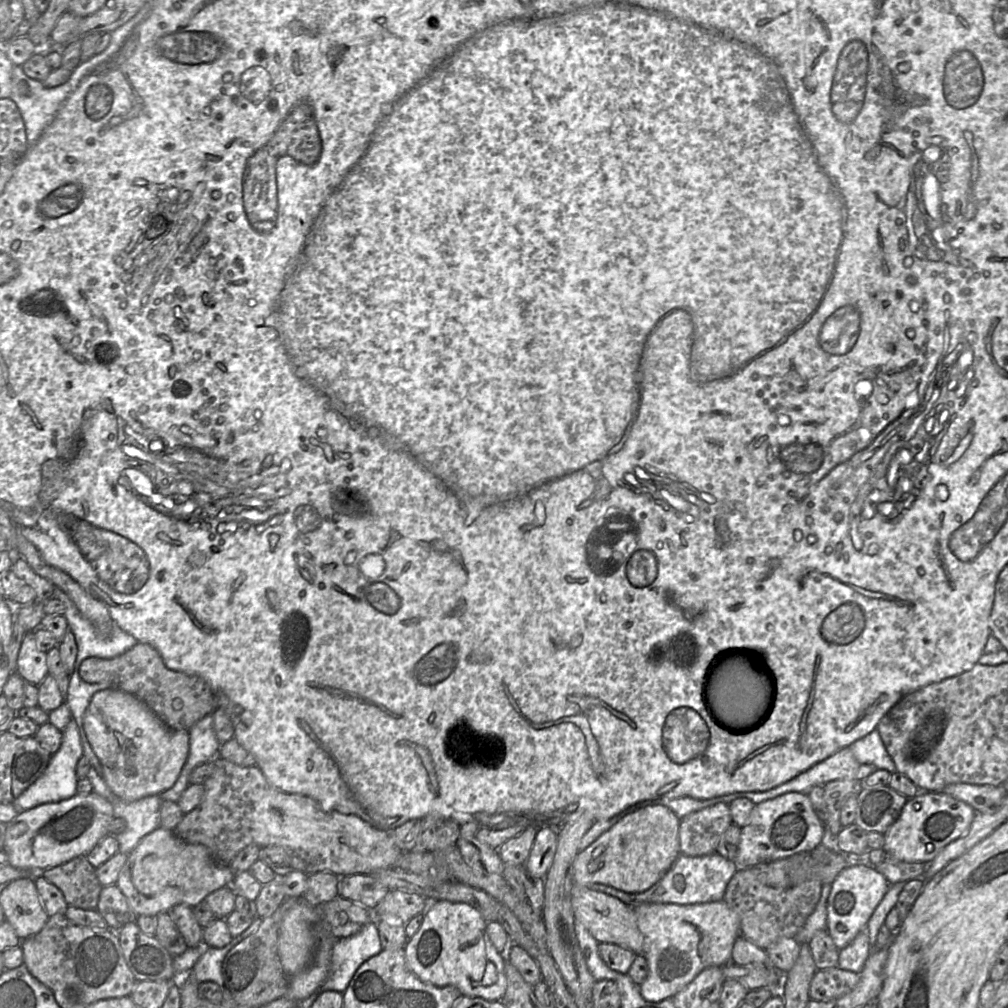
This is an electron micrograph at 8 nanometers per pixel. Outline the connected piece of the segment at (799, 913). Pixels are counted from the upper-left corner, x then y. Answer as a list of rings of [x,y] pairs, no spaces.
[[[759,866],[739,868],[730,879],[723,900],[739,916],[741,935],[766,949],[780,938],[793,938],[801,930],[820,900],[823,884],[810,880],[789,888],[777,888],[762,883],[757,878],[760,872]]]

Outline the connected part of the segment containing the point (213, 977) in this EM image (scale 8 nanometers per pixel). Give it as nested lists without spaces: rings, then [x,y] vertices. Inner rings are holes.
[[[257,916],[254,919],[254,921],[251,923],[251,925],[245,931],[243,931],[240,935],[232,938],[230,943],[228,943],[223,948],[214,948],[214,947],[205,947],[204,946],[201,957],[199,958],[197,963],[194,965],[192,970],[187,974],[190,974],[195,979],[195,981],[197,981],[198,983],[215,982],[221,988],[222,993],[224,994],[224,992],[223,992],[224,979],[223,979],[223,974],[222,974],[222,964],[223,964],[223,960],[224,960],[225,956],[233,947],[235,947],[243,939],[254,934],[260,927],[262,919],[263,918],[260,918],[259,916]]]

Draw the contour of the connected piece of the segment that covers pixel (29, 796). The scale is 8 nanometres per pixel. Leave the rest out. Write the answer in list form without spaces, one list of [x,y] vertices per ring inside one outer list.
[[[72,719],[67,726],[62,730],[62,742],[61,745],[48,762],[46,769],[33,782],[28,788],[26,788],[13,802],[12,804],[18,809],[18,811],[25,811],[41,805],[43,803],[58,802],[66,800],[77,794],[77,775],[76,766],[80,757],[83,755],[83,746],[81,743],[80,733],[75,720]]]

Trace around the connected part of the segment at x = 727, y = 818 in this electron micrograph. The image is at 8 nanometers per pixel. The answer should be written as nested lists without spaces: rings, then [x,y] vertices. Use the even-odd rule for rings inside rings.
[[[725,803],[688,814],[679,825],[681,853],[691,857],[716,853],[722,835],[731,824],[730,808]]]

